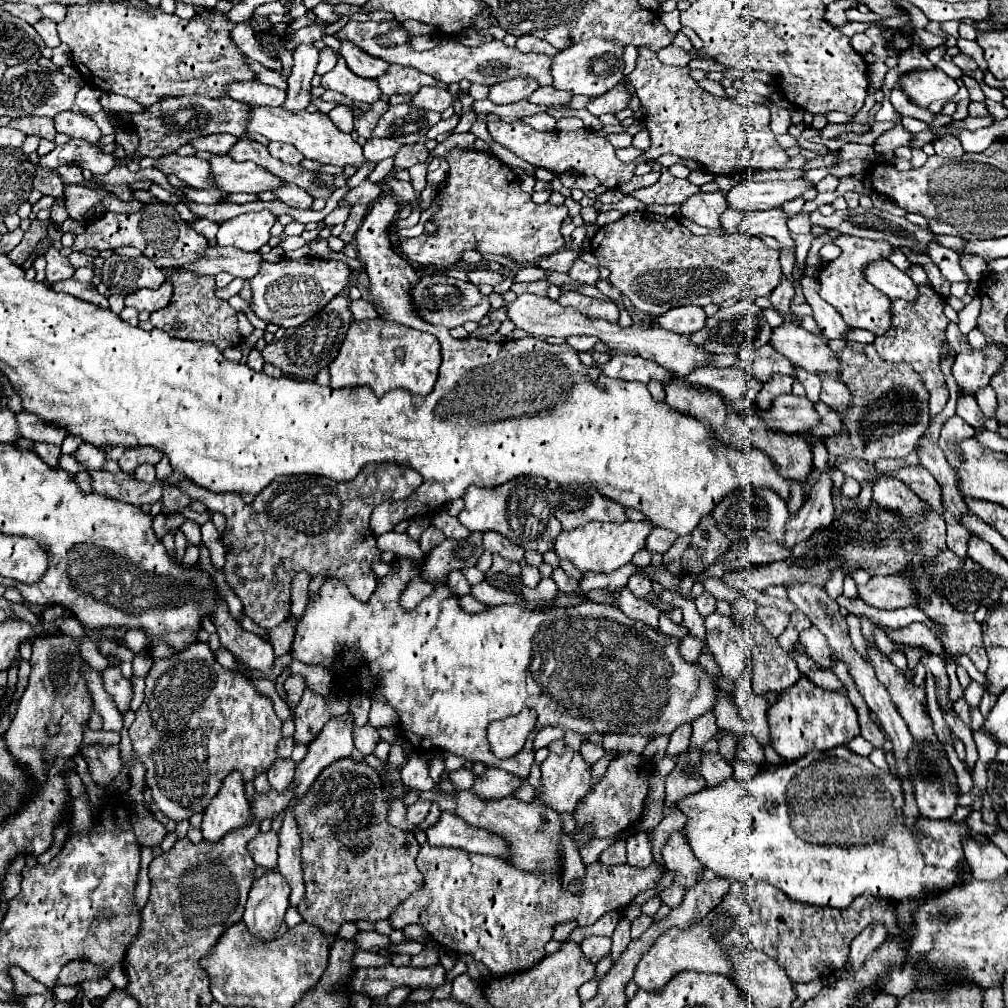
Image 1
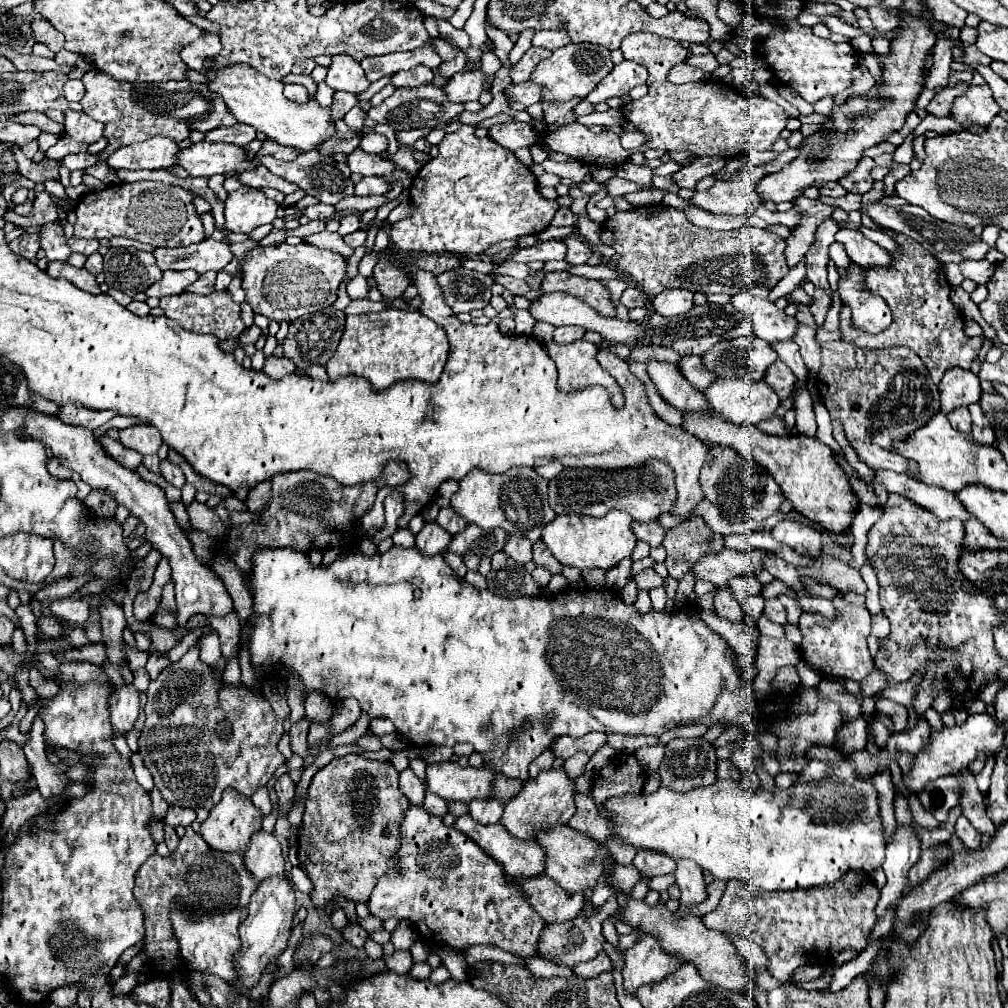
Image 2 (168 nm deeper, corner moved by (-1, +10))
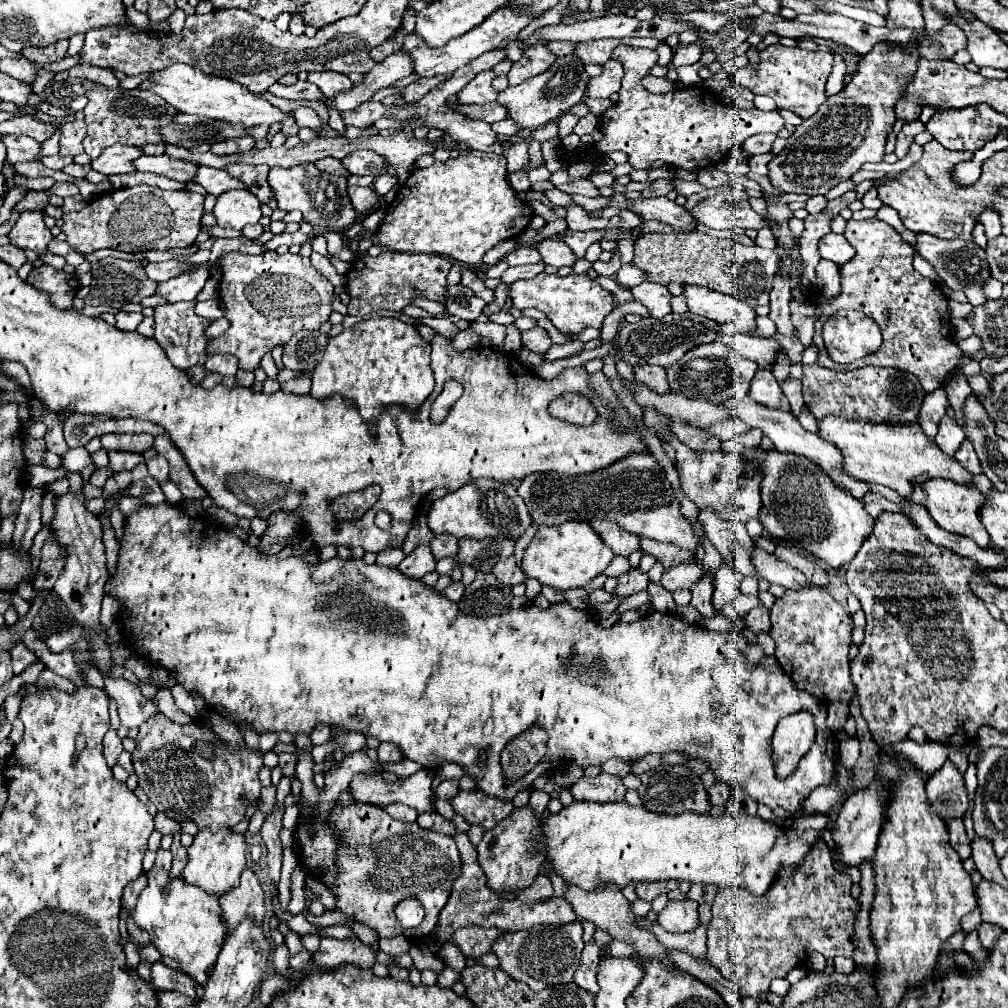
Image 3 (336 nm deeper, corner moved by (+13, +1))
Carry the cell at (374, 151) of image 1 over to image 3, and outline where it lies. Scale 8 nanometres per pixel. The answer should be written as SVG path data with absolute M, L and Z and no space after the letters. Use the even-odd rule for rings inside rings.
M354 151L342 159L342 165L348 169L350 175L372 175L380 177L382 169L386 169L384 157L372 151Z

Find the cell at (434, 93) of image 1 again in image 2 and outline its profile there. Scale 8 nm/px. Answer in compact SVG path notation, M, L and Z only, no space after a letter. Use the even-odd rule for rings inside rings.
M474 70L474 72L458 72L458 74L454 74L446 82L444 92L454 102L478 100L478 96L482 92L482 80L484 80L484 74L480 70Z

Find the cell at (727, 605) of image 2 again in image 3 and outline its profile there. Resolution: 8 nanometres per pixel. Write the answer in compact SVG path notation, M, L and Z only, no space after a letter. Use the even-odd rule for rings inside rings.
M704 573L704 577L700 581L696 581L696 585L690 587L692 591L692 605L700 611L700 615L704 617L714 617L716 611L712 607L712 573Z

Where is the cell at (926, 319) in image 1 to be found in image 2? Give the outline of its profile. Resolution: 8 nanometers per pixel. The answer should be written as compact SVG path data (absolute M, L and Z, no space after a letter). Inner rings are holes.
M898 234L896 242L902 246L902 252L892 252L894 264L890 268L866 270L868 290L874 290L886 300L886 304L892 310L894 322L890 324L890 328L882 330L882 334L868 334L862 332L862 328L854 328L850 316L846 314L846 308L842 308L840 310L840 330L844 334L842 340L854 342L860 348L906 346L920 356L934 384L938 384L950 368L954 366L970 368L972 358L978 354L982 346L982 338L968 338L964 334L962 314L950 302L950 286L942 272L942 264L934 256L930 256L930 252L922 248L922 244L910 240L908 236Z

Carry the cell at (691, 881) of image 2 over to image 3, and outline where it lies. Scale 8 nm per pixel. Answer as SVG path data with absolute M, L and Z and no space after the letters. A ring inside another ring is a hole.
M692 899L670 901L670 905L658 915L658 923L670 933L688 933L694 931L698 921L698 903Z

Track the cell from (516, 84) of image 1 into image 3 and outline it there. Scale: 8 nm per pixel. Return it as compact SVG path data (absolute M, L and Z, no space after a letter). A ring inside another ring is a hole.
M532 45L524 51L522 59L516 61L508 73L510 85L520 85L526 79L532 79L552 67L558 57L546 49L546 45Z

